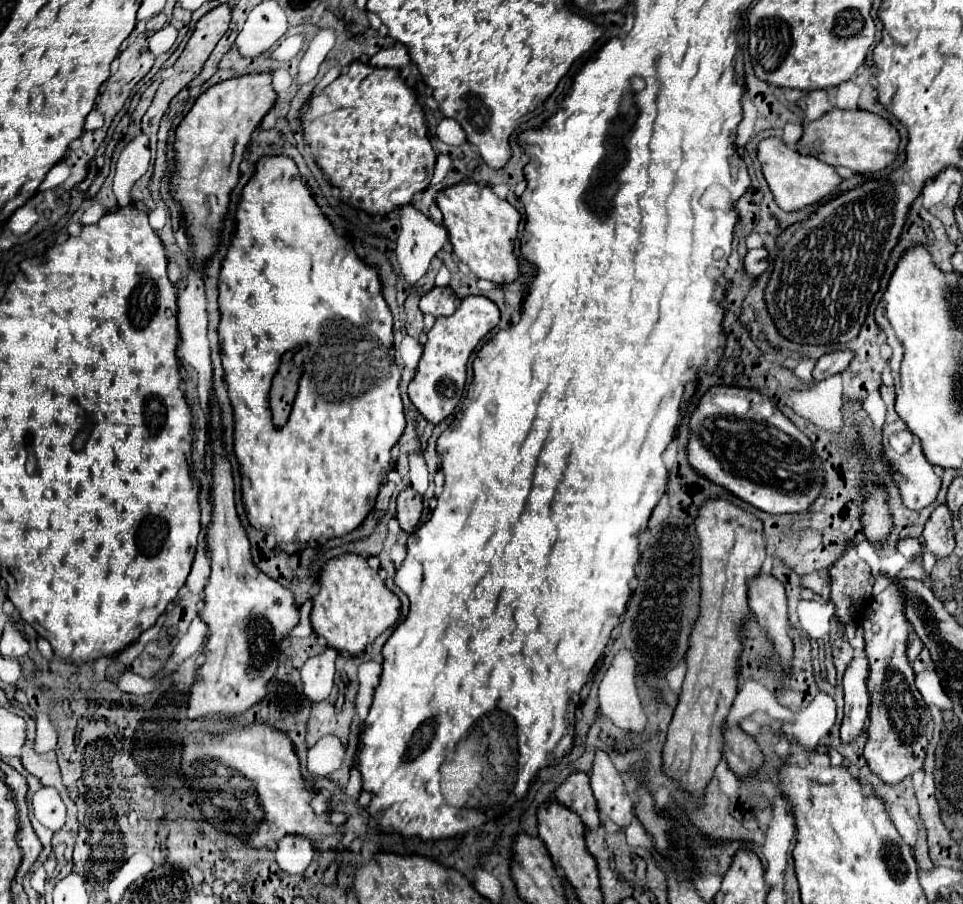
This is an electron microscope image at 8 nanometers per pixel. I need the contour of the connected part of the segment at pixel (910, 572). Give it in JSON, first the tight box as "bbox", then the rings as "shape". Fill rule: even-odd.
{"bbox":[896,558,930,582],"shape":[[[914,558],[904,570],[898,572],[896,578],[918,578],[918,580],[922,580],[922,582],[928,582],[928,580],[930,580],[930,578],[928,578],[928,572],[926,572],[926,568],[924,568],[924,564],[922,564],[922,558]]]}

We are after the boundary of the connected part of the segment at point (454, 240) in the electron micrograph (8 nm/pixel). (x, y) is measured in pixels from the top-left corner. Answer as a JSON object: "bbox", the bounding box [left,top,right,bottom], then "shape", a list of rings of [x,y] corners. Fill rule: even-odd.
{"bbox":[436,182,520,284],"shape":[[[476,182],[454,184],[438,192],[436,206],[444,214],[444,228],[448,230],[454,254],[478,278],[490,280],[494,284],[508,284],[520,276],[518,260],[514,256],[520,212],[506,200],[498,198],[490,186],[480,186]]]}

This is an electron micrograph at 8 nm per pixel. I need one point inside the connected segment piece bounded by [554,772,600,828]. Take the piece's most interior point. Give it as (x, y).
(575, 792)

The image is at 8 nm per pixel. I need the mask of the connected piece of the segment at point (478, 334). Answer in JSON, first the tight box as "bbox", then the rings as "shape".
{"bbox":[408,296,498,424],"shape":[[[466,296],[452,316],[436,318],[436,324],[426,334],[428,342],[424,344],[416,376],[408,386],[408,394],[412,394],[412,404],[428,422],[440,424],[458,406],[464,394],[464,370],[468,356],[472,354],[476,344],[498,324],[498,320],[498,306],[486,296]]]}

